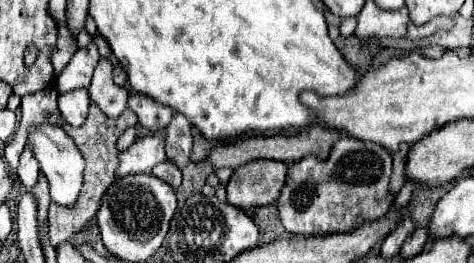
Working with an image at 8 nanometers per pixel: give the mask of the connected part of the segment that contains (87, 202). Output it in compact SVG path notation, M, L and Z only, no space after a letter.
M93 103L89 107L89 115L87 121L81 127L71 127L71 125L63 125L65 133L69 137L73 137L77 149L81 151L81 155L85 157L85 181L83 181L83 189L79 193L79 199L73 207L63 207L63 205L55 205L51 201L49 205L49 221L51 221L51 243L55 247L59 247L63 241L69 241L71 237L75 237L81 229L87 227L87 223L91 219L95 219L99 205L101 205L101 197L105 195L105 191L111 187L113 183L113 175L117 169L117 139L121 137L121 133L127 127L133 127L137 123L137 117L131 109L125 109L117 119L105 117L103 111Z

